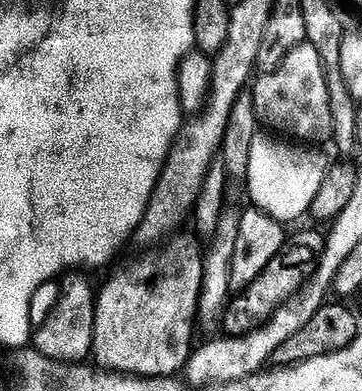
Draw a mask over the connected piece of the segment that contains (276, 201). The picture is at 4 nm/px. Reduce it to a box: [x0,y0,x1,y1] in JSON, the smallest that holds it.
[246,133,330,225]

